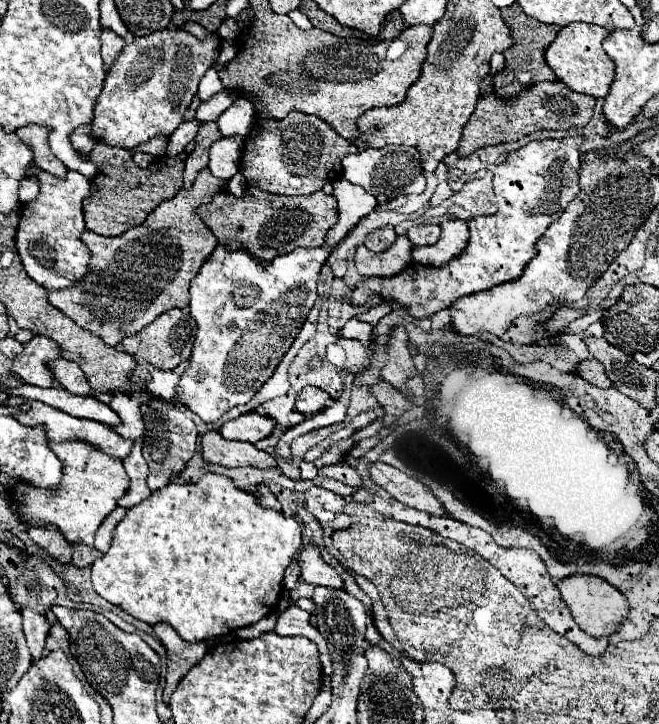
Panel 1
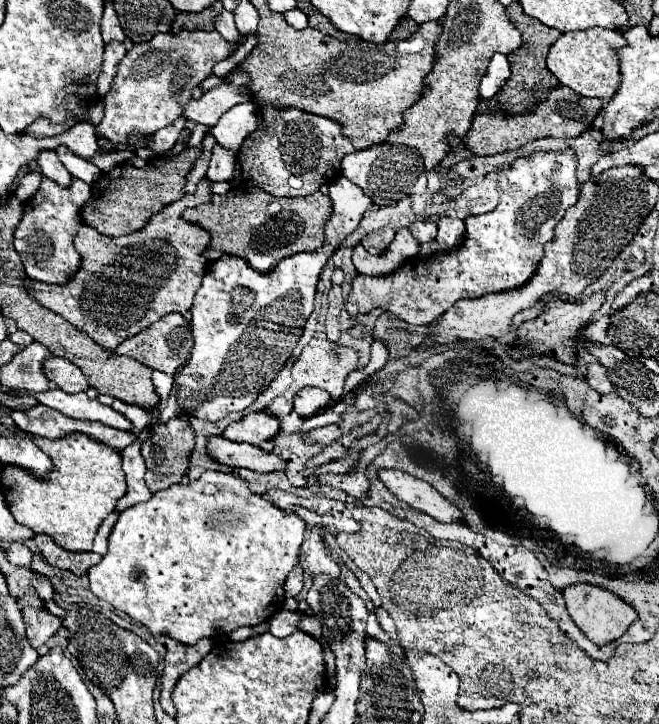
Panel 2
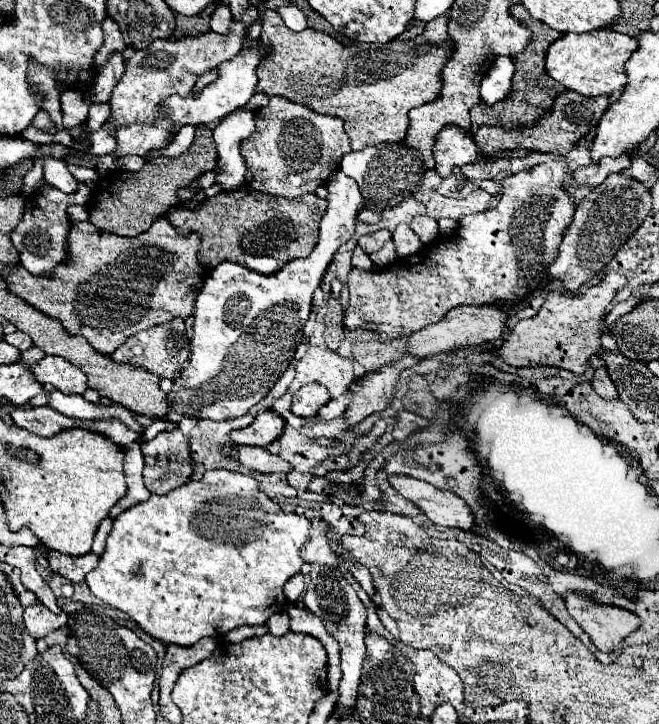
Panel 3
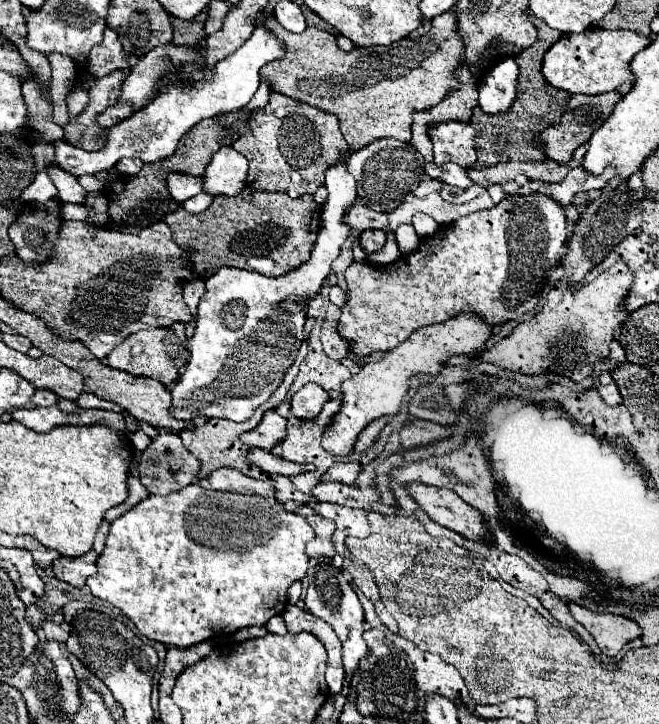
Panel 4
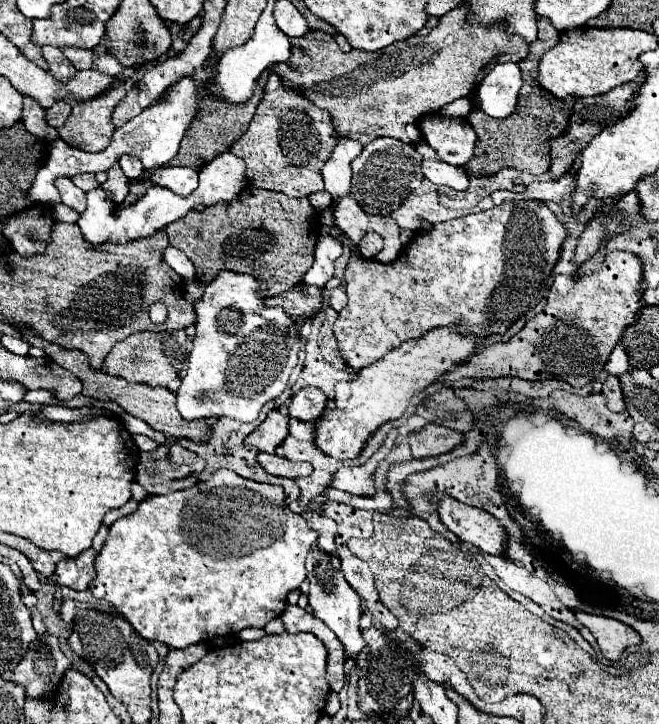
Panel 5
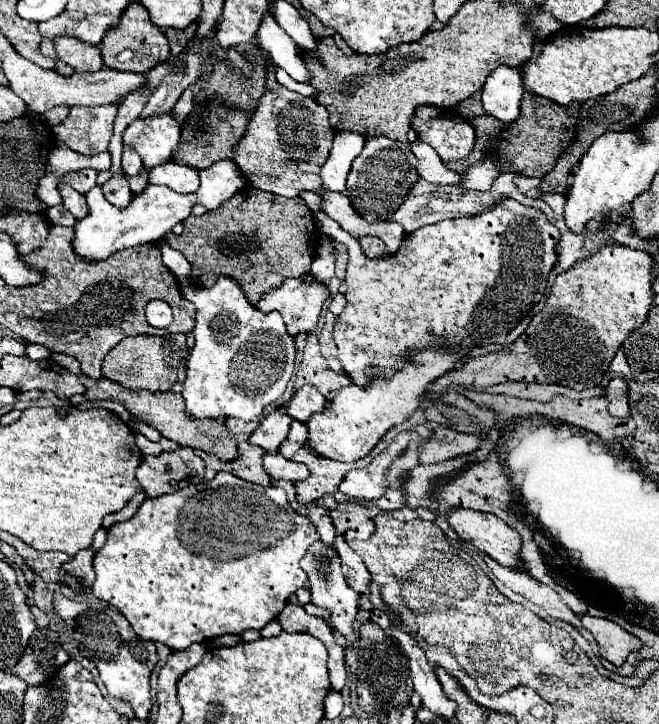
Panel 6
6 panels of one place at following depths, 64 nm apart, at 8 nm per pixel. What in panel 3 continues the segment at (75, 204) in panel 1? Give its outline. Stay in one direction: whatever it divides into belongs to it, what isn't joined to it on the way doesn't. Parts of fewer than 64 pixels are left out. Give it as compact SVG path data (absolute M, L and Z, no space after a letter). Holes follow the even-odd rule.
M44 182L40 188L42 188L40 194L26 198L26 212L24 212L20 224L12 230L10 238L12 238L14 248L20 254L20 264L24 268L28 268L30 274L50 276L56 270L56 266L66 262L66 258L68 258L66 246L68 246L68 232L72 228L68 208L70 208L70 204L88 202L90 188L84 182L80 182L78 190L72 194L64 194L48 182Z

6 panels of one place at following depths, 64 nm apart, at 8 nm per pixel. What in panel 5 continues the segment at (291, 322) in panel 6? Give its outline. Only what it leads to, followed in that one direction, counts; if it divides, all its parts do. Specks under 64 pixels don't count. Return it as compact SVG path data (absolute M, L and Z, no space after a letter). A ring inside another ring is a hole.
M294 286L288 292L282 292L274 298L268 298L266 304L268 306L282 306L286 308L286 312L300 322L302 316L312 316L320 310L320 302L322 302L322 290L316 286Z

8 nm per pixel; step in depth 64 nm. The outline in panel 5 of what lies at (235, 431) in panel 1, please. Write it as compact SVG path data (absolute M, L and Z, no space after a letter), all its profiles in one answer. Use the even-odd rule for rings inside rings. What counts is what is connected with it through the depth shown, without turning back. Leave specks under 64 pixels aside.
M272 410L268 412L266 420L250 436L246 436L244 442L248 446L272 454L274 448L280 446L286 436L288 436L288 416L282 416L278 410Z

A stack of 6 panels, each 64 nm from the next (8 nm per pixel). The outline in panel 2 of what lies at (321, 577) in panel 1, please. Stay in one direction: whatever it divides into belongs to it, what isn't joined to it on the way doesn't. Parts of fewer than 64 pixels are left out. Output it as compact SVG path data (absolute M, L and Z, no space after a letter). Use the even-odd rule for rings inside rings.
M312 530L310 536L304 540L300 548L300 566L306 576L328 576L330 580L340 578L340 566L326 554L326 546L318 534L318 530Z

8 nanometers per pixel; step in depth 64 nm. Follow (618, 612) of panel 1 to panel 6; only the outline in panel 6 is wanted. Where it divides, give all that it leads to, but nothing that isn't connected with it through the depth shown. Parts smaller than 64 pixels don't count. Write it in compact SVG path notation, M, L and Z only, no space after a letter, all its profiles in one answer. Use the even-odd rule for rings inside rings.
M580 616L580 620L582 620L584 628L598 642L602 658L606 658L608 662L612 662L616 666L620 666L626 660L628 652L640 648L640 640L612 620L594 618L594 616Z

